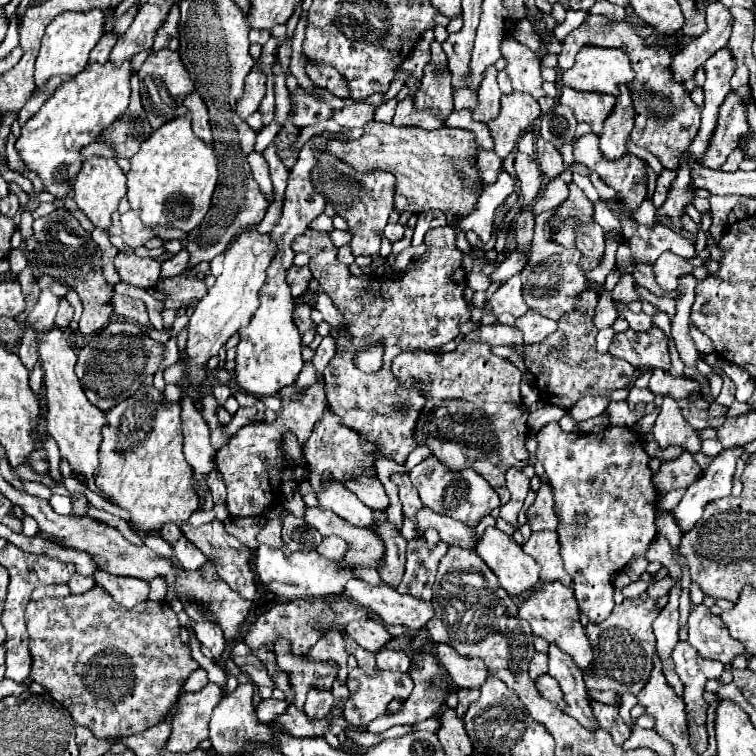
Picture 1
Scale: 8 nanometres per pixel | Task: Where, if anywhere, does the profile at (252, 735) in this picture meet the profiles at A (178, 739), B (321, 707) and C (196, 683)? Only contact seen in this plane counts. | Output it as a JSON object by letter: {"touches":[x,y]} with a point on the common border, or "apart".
{"A":{"touches":[211,715]},"B":"apart","C":"apart"}

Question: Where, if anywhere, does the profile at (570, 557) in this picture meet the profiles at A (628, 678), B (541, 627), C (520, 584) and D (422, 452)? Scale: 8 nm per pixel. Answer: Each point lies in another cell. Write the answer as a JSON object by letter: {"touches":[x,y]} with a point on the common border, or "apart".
{"A":{"touches":[610,613]},"B":{"touches":[575,598]},"C":"apart","D":"apart"}

